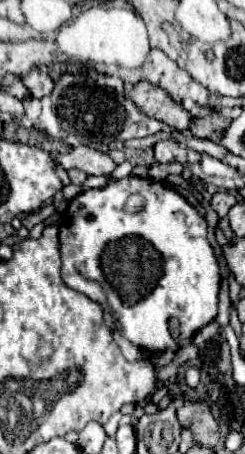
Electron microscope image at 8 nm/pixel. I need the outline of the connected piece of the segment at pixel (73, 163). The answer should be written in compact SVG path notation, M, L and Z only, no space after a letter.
M79 145L69 153L55 155L55 163L65 171L81 169L87 175L109 175L115 169L115 163L109 155L85 145Z

